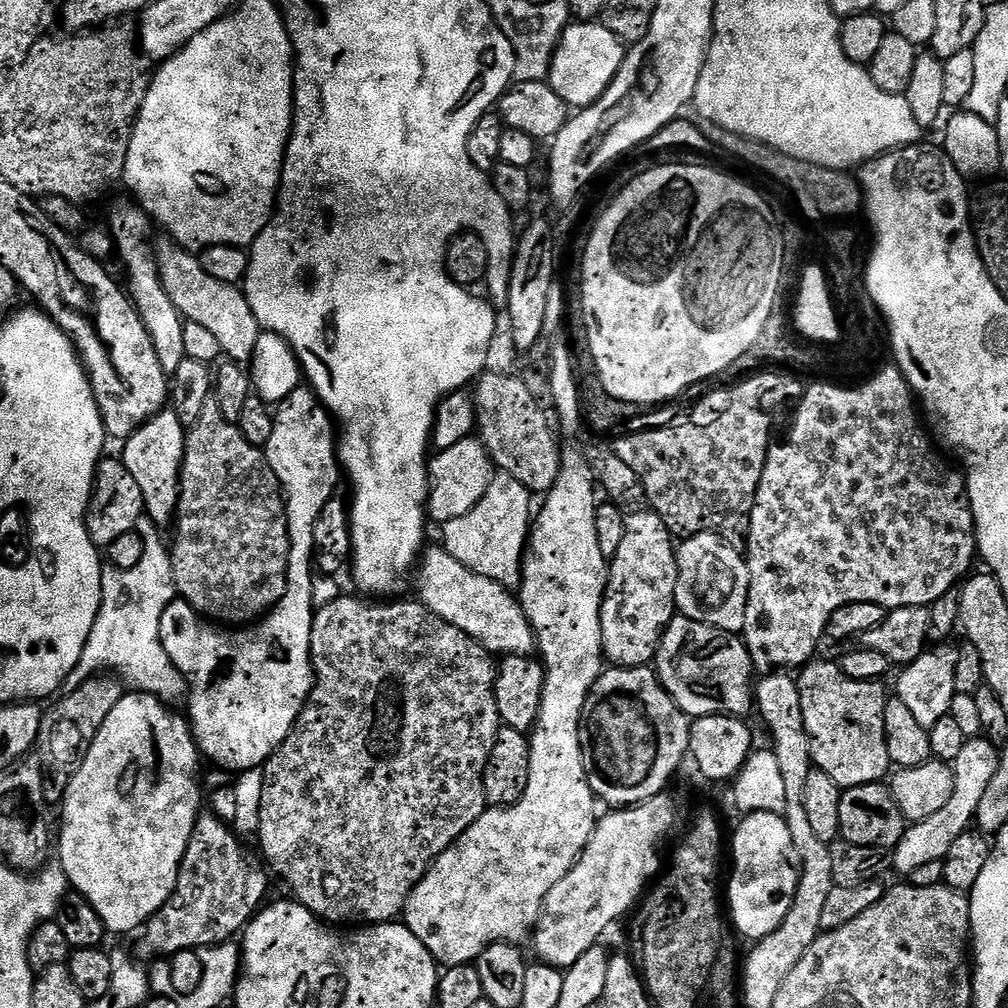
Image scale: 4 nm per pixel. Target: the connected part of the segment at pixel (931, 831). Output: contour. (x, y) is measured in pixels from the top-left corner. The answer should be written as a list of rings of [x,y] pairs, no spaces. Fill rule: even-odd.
[[[968,738],[951,765],[954,794],[950,802],[946,802],[946,806],[942,806],[938,814],[930,814],[930,818],[909,823],[905,827],[904,837],[891,849],[890,864],[904,874],[911,874],[930,862],[944,861],[950,854],[950,846],[954,846],[954,841],[973,827],[978,802],[982,802],[982,794],[986,794],[986,786],[990,786],[990,778],[994,778],[1000,765],[1000,752],[997,745],[987,738]]]

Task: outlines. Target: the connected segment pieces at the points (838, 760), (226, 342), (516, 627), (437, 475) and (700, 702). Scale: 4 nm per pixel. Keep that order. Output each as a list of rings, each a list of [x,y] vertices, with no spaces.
[[[813,659],[803,665],[798,672],[802,722],[806,726],[813,765],[830,774],[830,778],[834,778],[834,782],[841,790],[881,783],[893,767],[886,750],[884,725],[884,711],[890,699],[889,693],[884,693],[883,683],[874,680],[855,680],[840,669],[839,663],[832,661],[831,664],[828,660],[820,659]]]
[[[167,242],[155,253],[156,269],[160,272],[160,281],[166,290],[166,294],[170,298],[170,302],[174,302],[174,306],[179,310],[181,317],[190,322],[198,322],[198,326],[202,326],[209,334],[214,334],[221,353],[229,361],[244,362],[253,355],[252,351],[257,351],[258,345],[262,340],[262,329],[260,323],[254,318],[254,310],[250,310],[250,302],[244,297],[243,291],[239,287],[236,288],[235,283],[229,282],[227,279],[211,276],[205,270],[203,263],[199,259],[196,260],[191,251],[185,247],[179,246],[175,242]]]
[[[425,547],[419,557],[418,571],[415,576],[416,588],[420,591],[419,603],[434,614],[438,614],[438,618],[450,622],[450,626],[458,626],[458,630],[470,634],[470,638],[474,638],[483,648],[488,649],[489,653],[500,652],[499,654],[531,657],[537,651],[536,636],[524,613],[525,605],[509,589],[504,588],[498,582],[462,566],[462,562],[458,562],[458,558],[450,555],[444,547]]]
[[[467,438],[454,446],[441,448],[435,453],[432,465],[427,465],[426,475],[430,487],[426,495],[426,508],[437,522],[466,514],[484,496],[494,475],[494,465],[488,451],[479,439]]]
[[[679,614],[673,615],[672,621],[668,624],[668,627],[664,629],[660,642],[656,650],[654,657],[654,671],[660,678],[660,683],[663,684],[666,691],[672,696],[672,700],[684,711],[685,716],[689,718],[695,718],[697,716],[713,716],[716,712],[723,712],[725,714],[731,714],[741,718],[747,717],[754,708],[754,665],[752,663],[752,656],[748,652],[748,648],[743,642],[743,639],[737,633],[727,632],[721,628],[715,628],[709,624],[703,624],[697,620],[687,620],[685,616]]]

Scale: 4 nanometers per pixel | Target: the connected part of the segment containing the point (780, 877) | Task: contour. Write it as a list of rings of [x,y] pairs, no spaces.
[[[754,812],[743,819],[736,837],[730,840],[732,864],[736,869],[728,884],[726,908],[732,911],[737,930],[748,942],[755,942],[776,930],[782,924],[782,918],[790,912],[800,881],[800,859],[781,813]]]

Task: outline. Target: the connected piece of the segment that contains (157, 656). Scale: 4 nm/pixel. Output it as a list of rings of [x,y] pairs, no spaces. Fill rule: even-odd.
[[[141,522],[135,531],[144,539],[141,561],[130,570],[108,568],[101,573],[103,594],[98,618],[70,680],[73,685],[78,685],[89,676],[107,670],[119,677],[129,689],[148,692],[163,700],[165,696],[172,696],[176,680],[184,677],[174,662],[170,662],[160,641],[160,618],[166,605],[176,598],[172,558],[167,545],[156,533],[159,532],[157,525]]]

